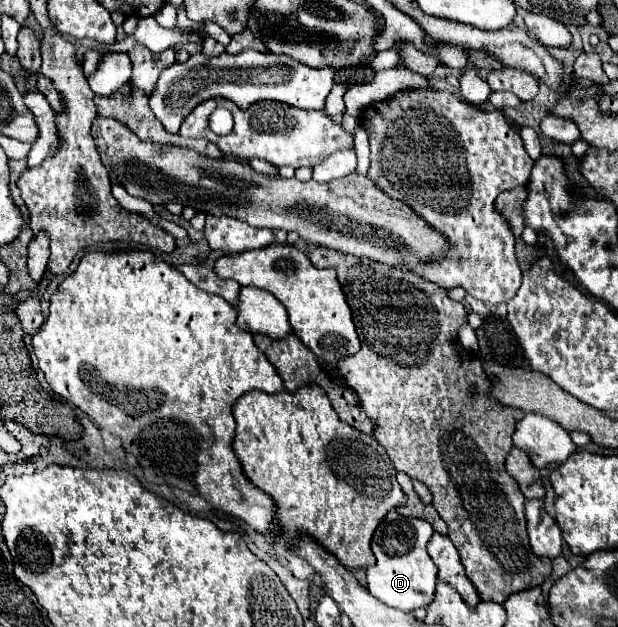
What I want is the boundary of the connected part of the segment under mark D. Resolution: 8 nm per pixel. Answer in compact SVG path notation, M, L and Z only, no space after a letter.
M395 509L385 515L373 537L373 555L377 563L367 569L367 589L373 597L401 611L427 607L435 595L437 567L427 555L427 543L433 535L429 521L401 517Z

